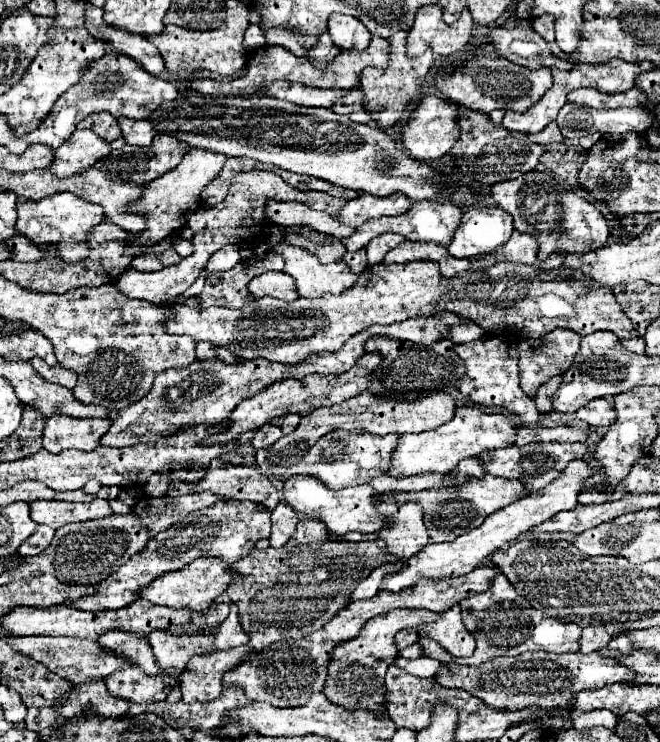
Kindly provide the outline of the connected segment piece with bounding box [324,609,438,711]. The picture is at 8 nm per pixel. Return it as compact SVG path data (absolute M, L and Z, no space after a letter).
M394 609L380 617L368 621L368 625L360 631L360 635L352 641L346 641L334 649L332 663L328 667L328 681L324 685L324 693L336 705L344 709L368 709L368 711L382 711L386 705L384 697L384 677L392 659L398 655L394 645L394 635L406 627L420 627L422 621L432 623L438 619L438 613L432 611L410 611L410 609Z

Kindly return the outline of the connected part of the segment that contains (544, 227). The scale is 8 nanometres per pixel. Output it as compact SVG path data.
M528 171L516 179L492 185L492 199L500 209L512 215L514 225L522 233L530 233L540 243L540 259L552 253L588 253L606 245L608 223L604 215L582 195L564 189L548 171Z

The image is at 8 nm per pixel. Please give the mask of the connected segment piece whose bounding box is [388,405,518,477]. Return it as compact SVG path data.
M474 405L456 409L456 417L448 423L422 433L406 433L400 437L396 451L392 453L392 477L410 477L420 473L448 473L464 457L478 457L482 451L502 449L514 445L518 425L504 413L492 413Z

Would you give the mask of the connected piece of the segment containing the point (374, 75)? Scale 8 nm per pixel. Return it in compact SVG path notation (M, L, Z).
M398 31L390 37L392 53L390 53L390 65L388 69L364 69L360 75L360 85L364 93L364 107L368 109L372 121L378 125L378 129L390 129L396 123L400 123L404 117L402 113L408 109L410 103L416 103L420 99L420 89L426 81L428 71L433 68L434 56L431 49L424 54L408 59L406 55L406 37L408 32Z

